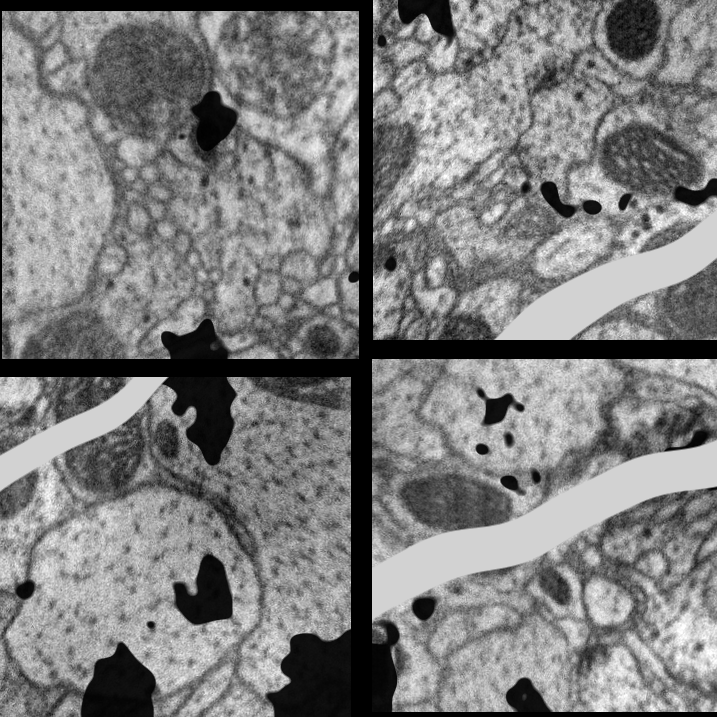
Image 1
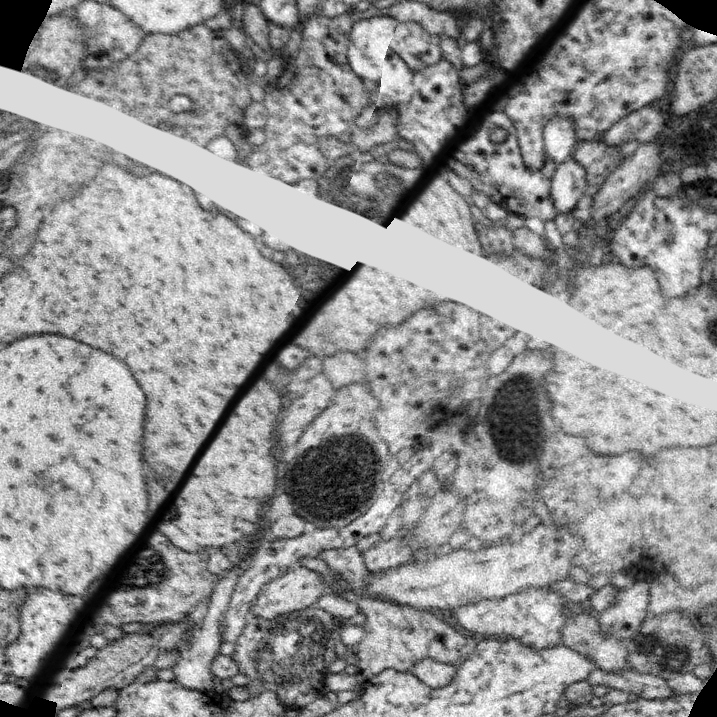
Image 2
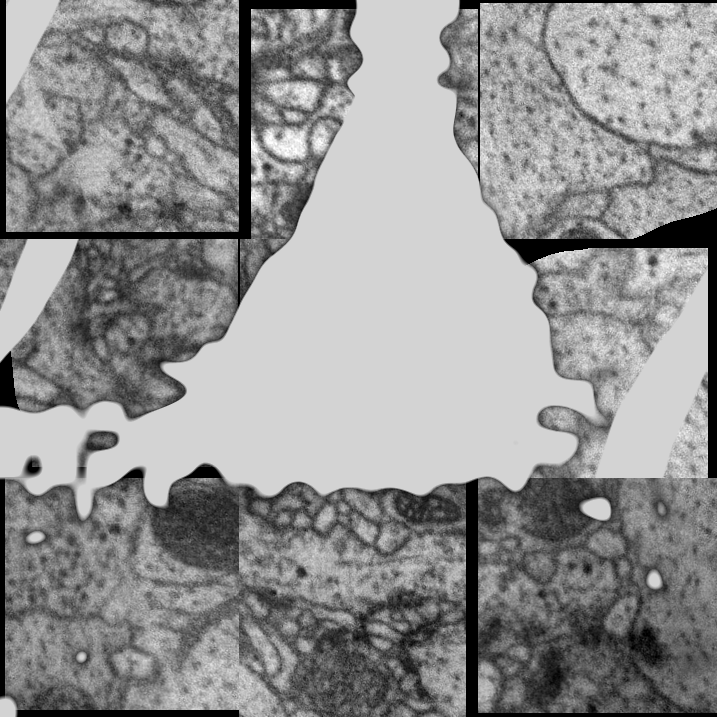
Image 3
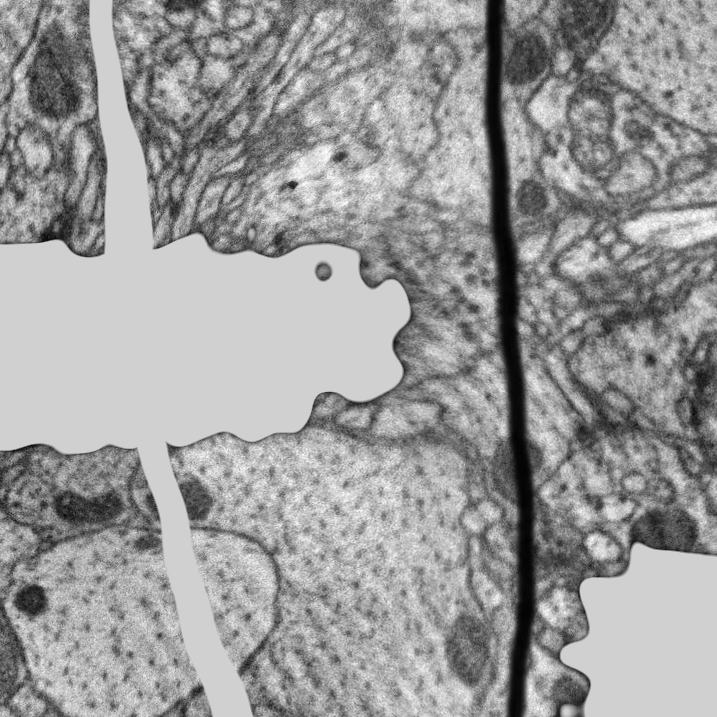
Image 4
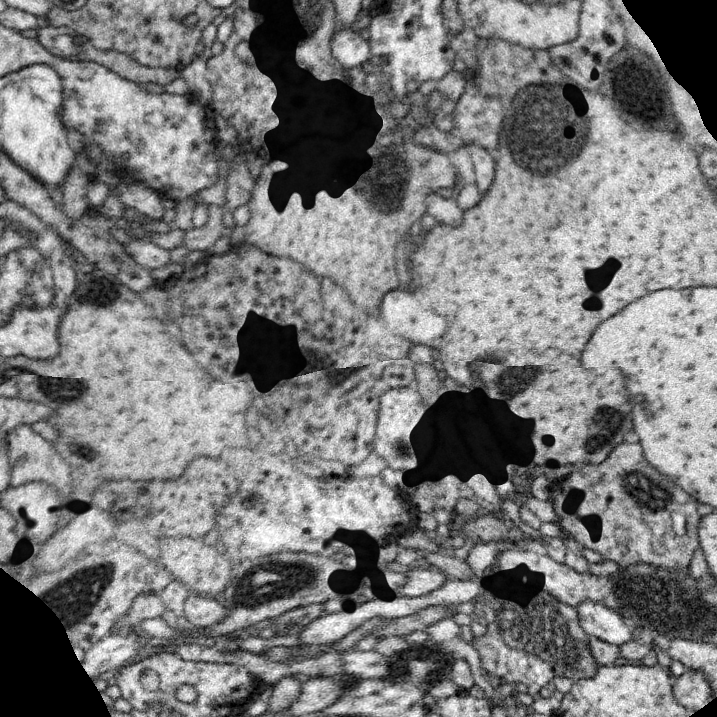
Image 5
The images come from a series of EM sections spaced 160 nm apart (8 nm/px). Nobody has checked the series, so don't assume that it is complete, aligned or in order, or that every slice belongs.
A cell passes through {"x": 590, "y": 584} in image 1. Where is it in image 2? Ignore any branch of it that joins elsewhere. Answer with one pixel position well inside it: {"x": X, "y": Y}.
{"x": 568, "y": 182}

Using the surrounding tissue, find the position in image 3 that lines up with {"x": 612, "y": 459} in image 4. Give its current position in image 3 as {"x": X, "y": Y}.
{"x": 176, "y": 285}

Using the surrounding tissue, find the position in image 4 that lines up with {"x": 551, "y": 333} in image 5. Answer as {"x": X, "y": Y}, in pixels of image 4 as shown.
{"x": 292, "y": 540}

